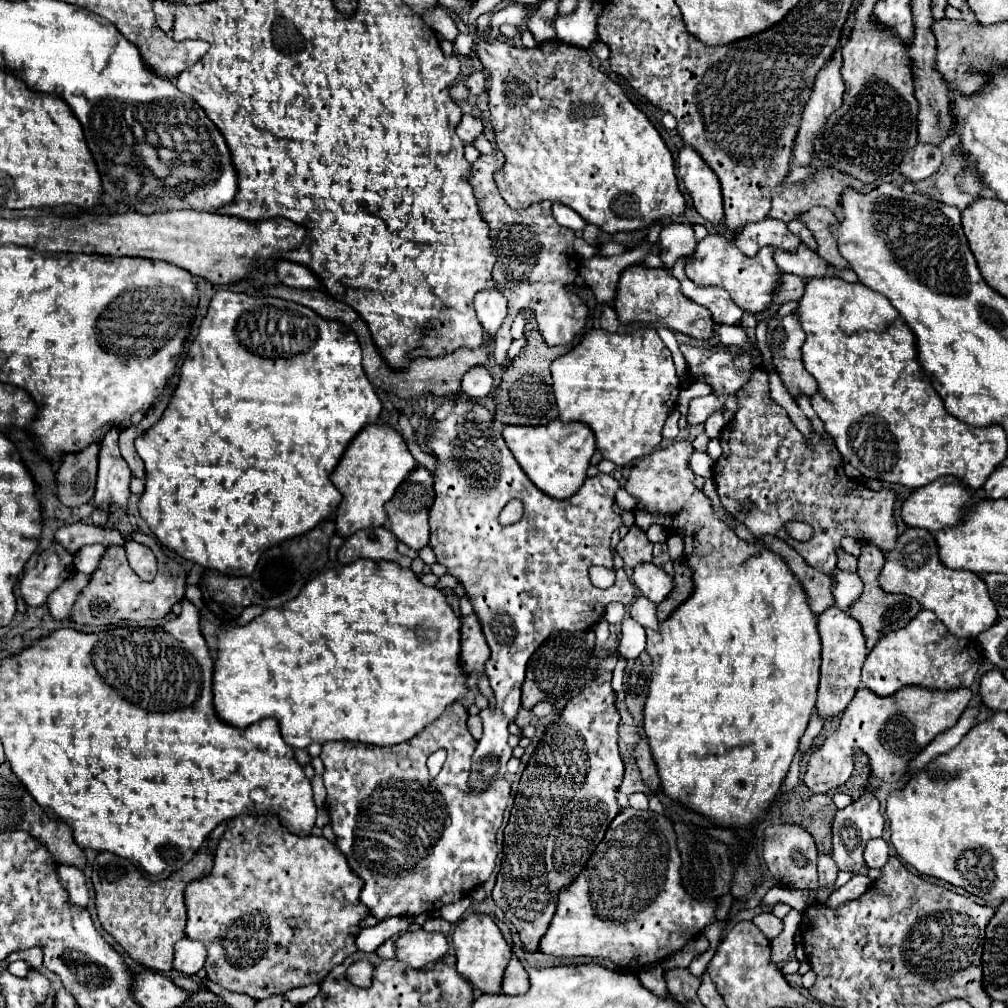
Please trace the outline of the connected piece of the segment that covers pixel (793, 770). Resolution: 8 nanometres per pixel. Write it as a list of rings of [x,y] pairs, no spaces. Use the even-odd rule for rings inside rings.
[[[800,750],[794,756],[794,759],[790,765],[790,771],[788,772],[783,786],[786,790],[792,790],[794,786],[798,783],[800,776],[800,762],[802,760],[802,753]]]

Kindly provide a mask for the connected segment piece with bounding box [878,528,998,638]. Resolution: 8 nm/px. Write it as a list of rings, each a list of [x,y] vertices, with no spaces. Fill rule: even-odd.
[[[908,528],[896,540],[896,548],[884,554],[884,566],[880,570],[878,584],[886,592],[902,592],[916,598],[924,610],[932,610],[944,622],[948,632],[958,638],[976,638],[998,620],[998,612],[988,596],[982,578],[968,570],[950,570],[942,566],[934,534],[920,528]],[[906,564],[920,566],[910,568]]]

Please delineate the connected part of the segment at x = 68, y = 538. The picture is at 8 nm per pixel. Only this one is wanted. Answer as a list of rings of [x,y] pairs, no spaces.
[[[74,522],[58,528],[54,532],[54,540],[60,546],[66,546],[70,554],[76,554],[84,544],[124,544],[124,536],[118,530],[110,528],[100,528],[94,524],[84,524],[84,522]]]

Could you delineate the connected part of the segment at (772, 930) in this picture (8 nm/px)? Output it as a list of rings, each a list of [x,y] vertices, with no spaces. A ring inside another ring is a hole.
[[[762,912],[754,918],[754,924],[760,928],[760,932],[768,938],[768,940],[774,940],[780,932],[782,932],[782,920],[776,918],[774,914],[770,912]]]

